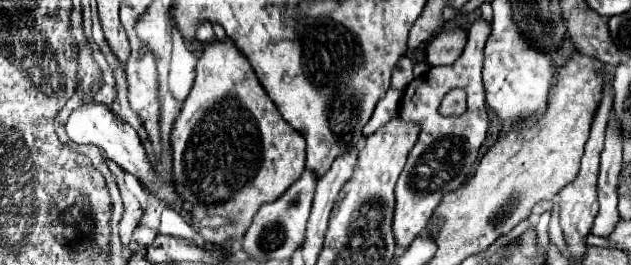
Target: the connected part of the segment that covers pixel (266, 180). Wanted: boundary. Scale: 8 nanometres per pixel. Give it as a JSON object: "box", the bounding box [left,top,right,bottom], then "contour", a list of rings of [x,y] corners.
{"box":[171,39,305,245],"contour":[[[233,39],[209,41],[197,61],[197,77],[191,87],[189,97],[173,125],[171,133],[173,147],[173,177],[177,183],[179,199],[189,201],[195,217],[221,215],[231,221],[231,225],[217,229],[199,229],[199,235],[215,245],[225,245],[227,239],[239,239],[251,225],[259,205],[275,201],[287,191],[305,169],[305,139],[287,121],[281,119],[275,105],[267,97],[265,89],[255,77],[255,71],[247,57],[239,53]]]}

